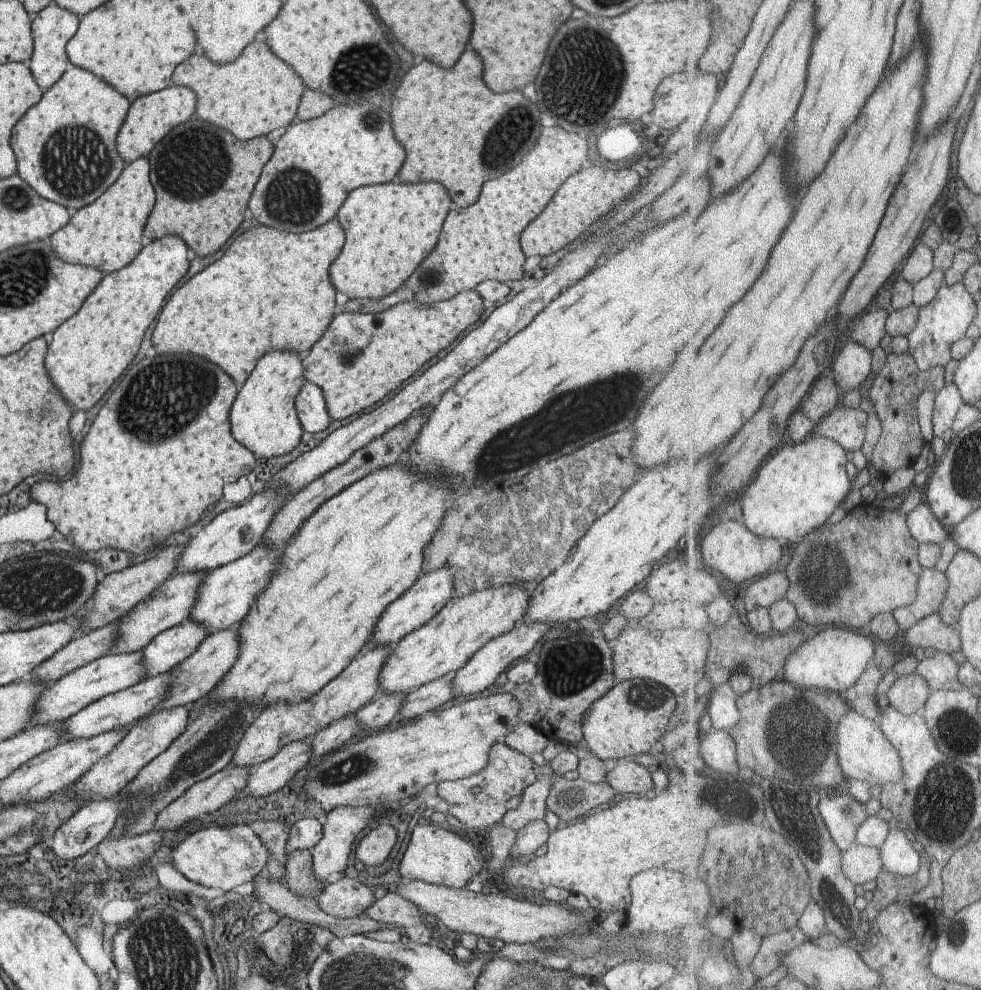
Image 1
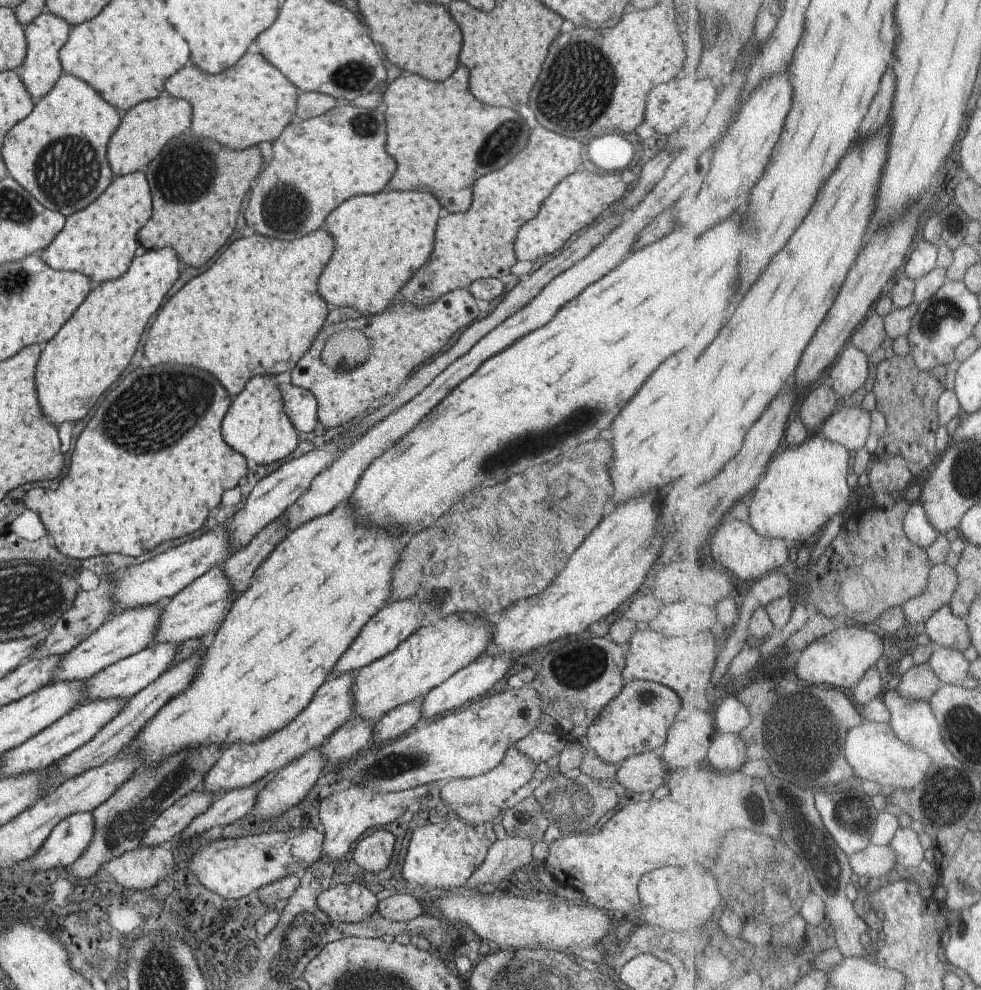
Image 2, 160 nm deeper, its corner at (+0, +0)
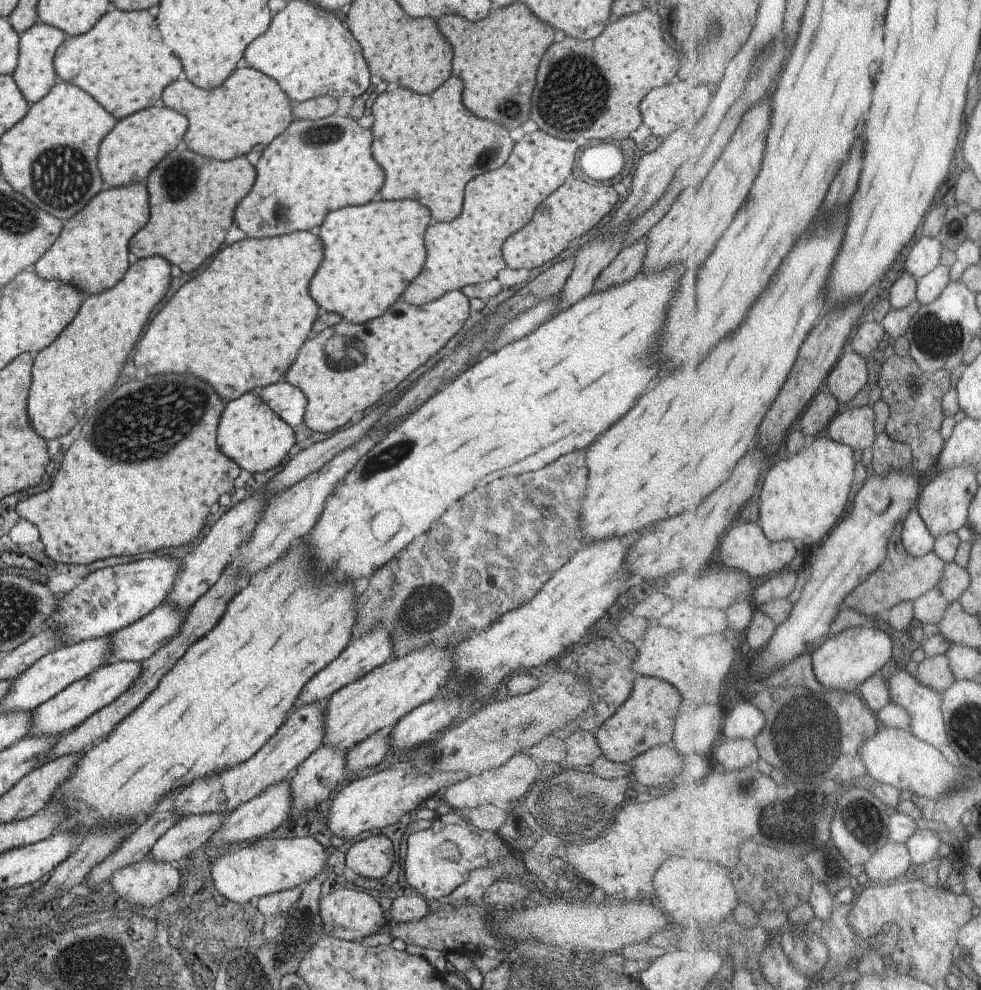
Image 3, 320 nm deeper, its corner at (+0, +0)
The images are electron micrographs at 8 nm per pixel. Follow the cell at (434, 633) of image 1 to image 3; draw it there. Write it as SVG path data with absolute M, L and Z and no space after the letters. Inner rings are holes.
M425 645L401 656L390 657L359 680L336 690L322 704L324 725L321 746L346 751L372 734L390 730L411 709L434 698L451 670L451 655L448 648Z

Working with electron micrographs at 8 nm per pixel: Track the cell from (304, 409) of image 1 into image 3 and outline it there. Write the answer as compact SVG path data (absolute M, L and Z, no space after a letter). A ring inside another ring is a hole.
M284 381L261 387L255 392L285 424L290 427L301 424L306 398L298 388Z

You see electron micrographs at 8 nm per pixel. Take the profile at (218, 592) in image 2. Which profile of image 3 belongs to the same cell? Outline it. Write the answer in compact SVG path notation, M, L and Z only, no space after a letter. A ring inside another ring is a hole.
M163 602L129 626L116 630L110 636L110 653L104 660L105 664L103 665L112 665L117 661L139 663L142 659L151 656L178 631L184 616L185 611Z

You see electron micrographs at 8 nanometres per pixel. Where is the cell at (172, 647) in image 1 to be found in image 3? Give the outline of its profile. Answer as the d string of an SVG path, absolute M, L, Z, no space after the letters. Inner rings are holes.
M117 661L112 665L102 665L92 670L87 676L72 682L61 692L37 706L30 714L30 725L25 737L55 737L61 732L75 728L89 718L97 709L109 704L115 697L123 694L134 683L140 673L140 662Z

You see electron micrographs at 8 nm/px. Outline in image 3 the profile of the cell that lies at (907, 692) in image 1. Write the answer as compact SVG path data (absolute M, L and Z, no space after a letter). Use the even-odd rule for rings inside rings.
M940 654L937 656L927 656L915 672L918 679L929 687L936 688L944 693L953 686L958 678L956 677L950 656Z

